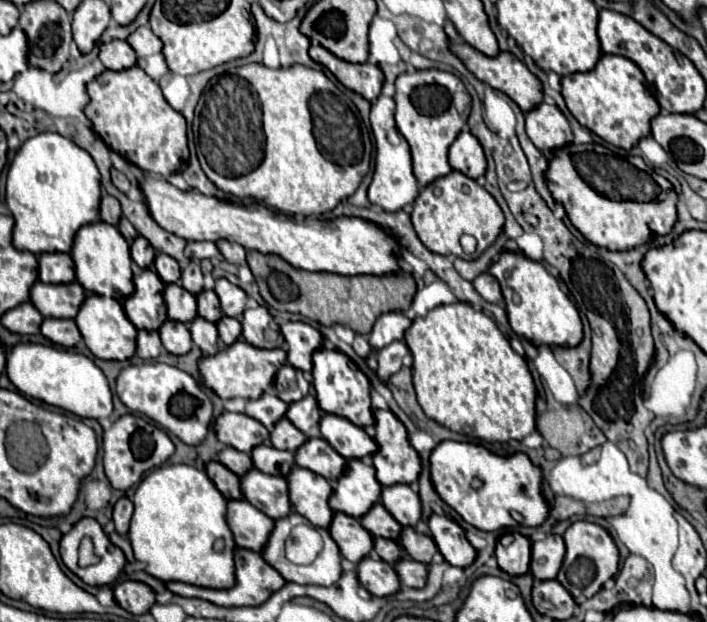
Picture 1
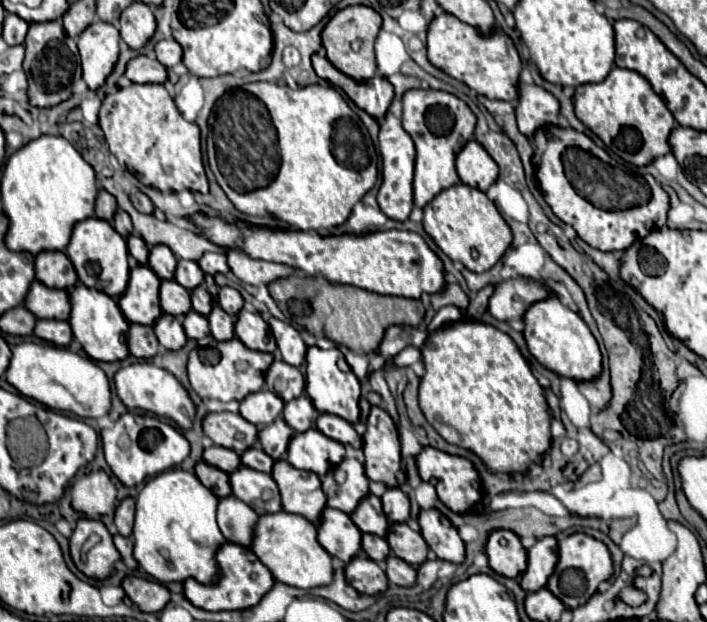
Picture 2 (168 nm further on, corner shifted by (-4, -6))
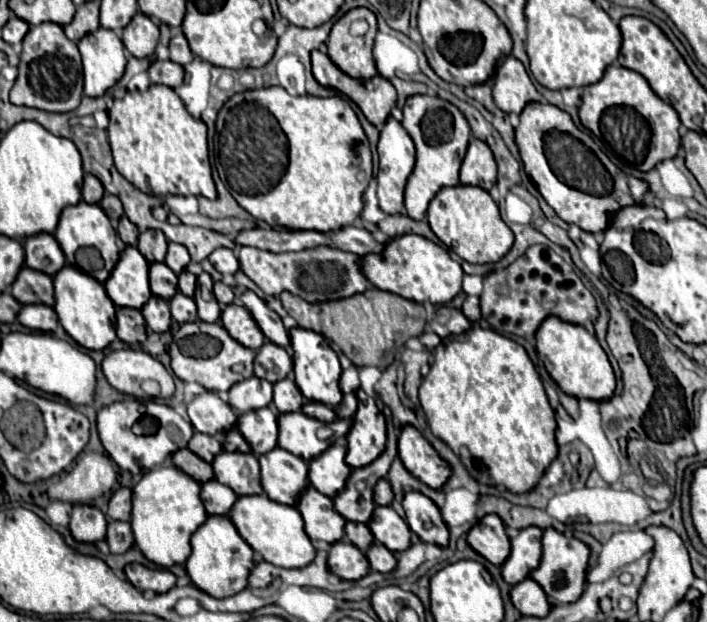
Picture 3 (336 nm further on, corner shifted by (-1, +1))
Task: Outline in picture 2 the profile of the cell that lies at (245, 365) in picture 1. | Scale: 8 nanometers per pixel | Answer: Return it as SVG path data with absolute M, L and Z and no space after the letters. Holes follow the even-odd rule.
M237 337L231 341L213 341L207 347L197 347L189 353L189 381L195 393L201 399L219 399L219 401L243 401L247 395L257 393L265 385L265 373L273 363L271 353L261 353L247 349Z

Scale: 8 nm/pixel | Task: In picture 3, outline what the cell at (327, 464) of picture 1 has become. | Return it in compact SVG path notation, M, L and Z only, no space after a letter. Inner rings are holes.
M302 412L280 414L278 446L308 462L310 456L318 456L318 452L324 452L332 444L332 440L320 440L316 436L316 430L320 426L324 426L324 422L314 420Z

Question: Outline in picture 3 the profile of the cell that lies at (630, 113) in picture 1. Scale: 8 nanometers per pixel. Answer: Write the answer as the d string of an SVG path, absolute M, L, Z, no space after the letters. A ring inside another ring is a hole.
M610 66L600 82L584 88L580 122L640 172L648 172L662 160L674 158L680 150L680 118L676 110L652 92L644 76L622 66Z

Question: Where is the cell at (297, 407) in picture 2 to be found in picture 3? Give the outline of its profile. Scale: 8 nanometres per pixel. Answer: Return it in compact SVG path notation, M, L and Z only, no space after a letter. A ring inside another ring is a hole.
M288 374L284 380L274 384L274 404L278 412L300 412L302 410L304 396L298 390L292 374Z

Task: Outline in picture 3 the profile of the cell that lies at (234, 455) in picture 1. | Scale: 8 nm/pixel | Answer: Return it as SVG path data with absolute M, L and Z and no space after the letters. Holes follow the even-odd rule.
M194 432L192 440L188 442L188 450L192 450L196 456L200 456L206 462L212 462L214 456L222 450L222 442L218 438L214 438L214 436Z

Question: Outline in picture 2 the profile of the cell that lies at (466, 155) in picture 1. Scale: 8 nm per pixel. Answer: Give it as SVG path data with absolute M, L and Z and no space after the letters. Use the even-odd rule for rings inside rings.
M471 139L457 155L457 173L465 185L475 187L479 191L487 191L489 185L497 179L499 167L481 147L481 143Z

